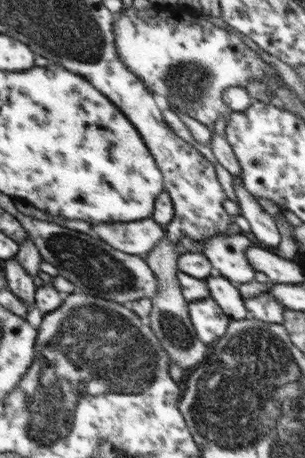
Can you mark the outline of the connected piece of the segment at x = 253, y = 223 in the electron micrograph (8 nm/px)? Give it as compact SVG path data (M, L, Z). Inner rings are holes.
M233 176L232 186L235 188L235 194L231 197L237 199L240 207L240 215L243 215L249 222L257 243L266 250L276 249L281 241L281 234L277 230L273 216L267 213L256 202L255 196L251 195L242 186L241 176Z

